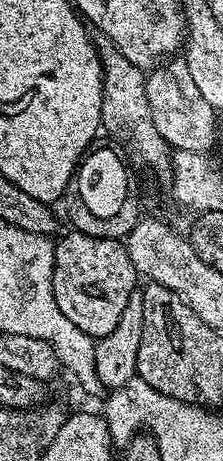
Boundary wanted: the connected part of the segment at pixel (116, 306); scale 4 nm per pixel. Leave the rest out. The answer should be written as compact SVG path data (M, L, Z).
M75 229L69 232L69 235L61 234L54 243L54 301L58 301L58 309L62 309L62 314L78 325L82 333L99 341L118 325L126 301L137 294L138 276L128 256L128 248L121 240L90 237Z

